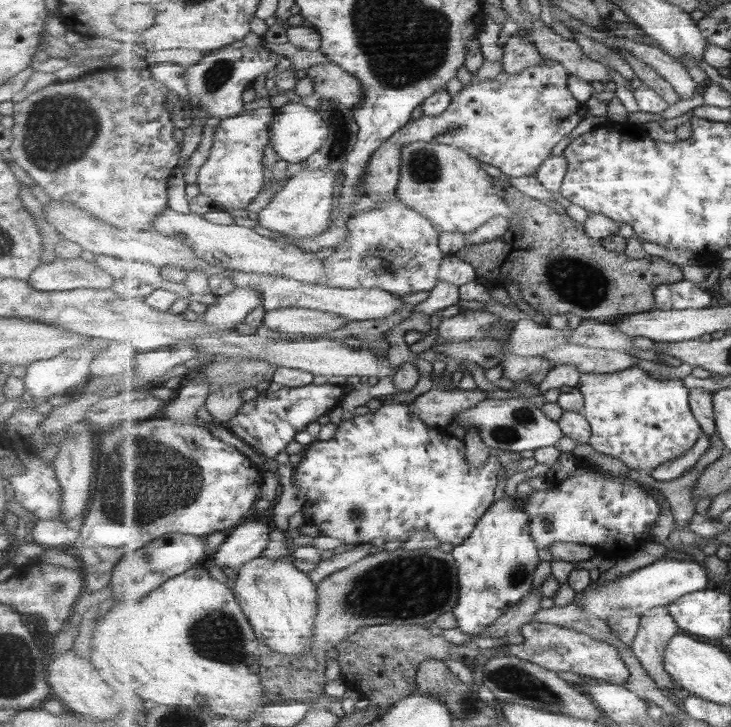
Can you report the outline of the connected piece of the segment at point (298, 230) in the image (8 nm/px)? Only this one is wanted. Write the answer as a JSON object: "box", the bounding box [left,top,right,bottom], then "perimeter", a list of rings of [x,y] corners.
{"box":[258,171,335,238],"perimeter":[[[303,171],[292,176],[272,201],[258,213],[258,222],[272,232],[279,232],[293,238],[313,238],[321,236],[329,227],[333,210],[333,192],[335,192],[335,171]]]}

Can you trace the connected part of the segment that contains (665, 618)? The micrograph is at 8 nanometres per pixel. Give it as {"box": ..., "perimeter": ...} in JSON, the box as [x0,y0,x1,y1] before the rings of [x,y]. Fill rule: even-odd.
{"box":[632,606,681,697],"perimeter":[[[668,606],[653,608],[641,616],[641,624],[632,649],[643,668],[658,684],[658,688],[673,697],[677,683],[665,668],[665,647],[681,632]]]}

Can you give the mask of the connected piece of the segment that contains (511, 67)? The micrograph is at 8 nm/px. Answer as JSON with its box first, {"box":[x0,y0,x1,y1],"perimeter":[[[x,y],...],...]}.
{"box":[501,34,544,74],"perimeter":[[[517,34],[508,39],[504,48],[507,55],[501,60],[502,70],[509,74],[544,63],[544,55],[539,52],[538,46],[533,41],[517,37]]]}

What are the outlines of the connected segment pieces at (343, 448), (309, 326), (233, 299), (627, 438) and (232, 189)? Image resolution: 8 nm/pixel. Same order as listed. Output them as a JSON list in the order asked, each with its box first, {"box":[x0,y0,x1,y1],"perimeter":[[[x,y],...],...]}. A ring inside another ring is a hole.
[{"box":[293,400,502,546],"perimeter":[[[381,400],[381,408],[369,411],[364,415],[356,415],[350,420],[342,420],[336,429],[335,436],[327,442],[314,440],[307,450],[303,453],[303,459],[293,470],[293,484],[304,495],[304,508],[301,510],[305,515],[307,523],[315,525],[319,534],[343,540],[344,544],[369,544],[375,538],[383,538],[386,541],[393,540],[409,540],[413,534],[419,532],[430,531],[440,542],[449,542],[453,546],[463,544],[476,529],[477,523],[484,517],[490,507],[494,504],[495,492],[497,492],[497,478],[499,478],[499,470],[502,470],[502,460],[497,455],[490,455],[486,463],[480,467],[469,466],[467,460],[467,448],[465,448],[465,440],[459,440],[445,429],[439,427],[431,427],[427,423],[423,423],[423,419],[419,418],[410,405],[405,403],[393,403],[387,400]]]},{"box":[263,307,352,337],"perimeter":[[[303,307],[270,310],[263,316],[263,323],[269,329],[285,334],[289,332],[295,337],[325,335],[347,326],[349,321],[352,320],[338,314]]]},{"box":[201,286,264,330],"perimeter":[[[256,286],[235,288],[231,294],[218,297],[217,301],[209,306],[201,317],[219,330],[234,329],[237,324],[244,322],[243,320],[253,308],[264,308],[261,295],[256,290]]]},{"box":[579,367,705,471],"perimeter":[[[637,367],[613,374],[581,374],[579,390],[584,397],[585,419],[591,424],[590,446],[597,452],[609,454],[636,471],[659,468],[670,460],[685,456],[705,434],[690,407],[692,390],[685,388],[683,378],[655,378]]]},{"box":[197,104,275,210],"perimeter":[[[275,104],[220,121],[210,155],[200,168],[197,177],[201,194],[211,198],[211,209],[245,210],[255,200],[255,196],[265,188],[264,150],[270,143],[268,128],[272,124],[274,114]]]}]

